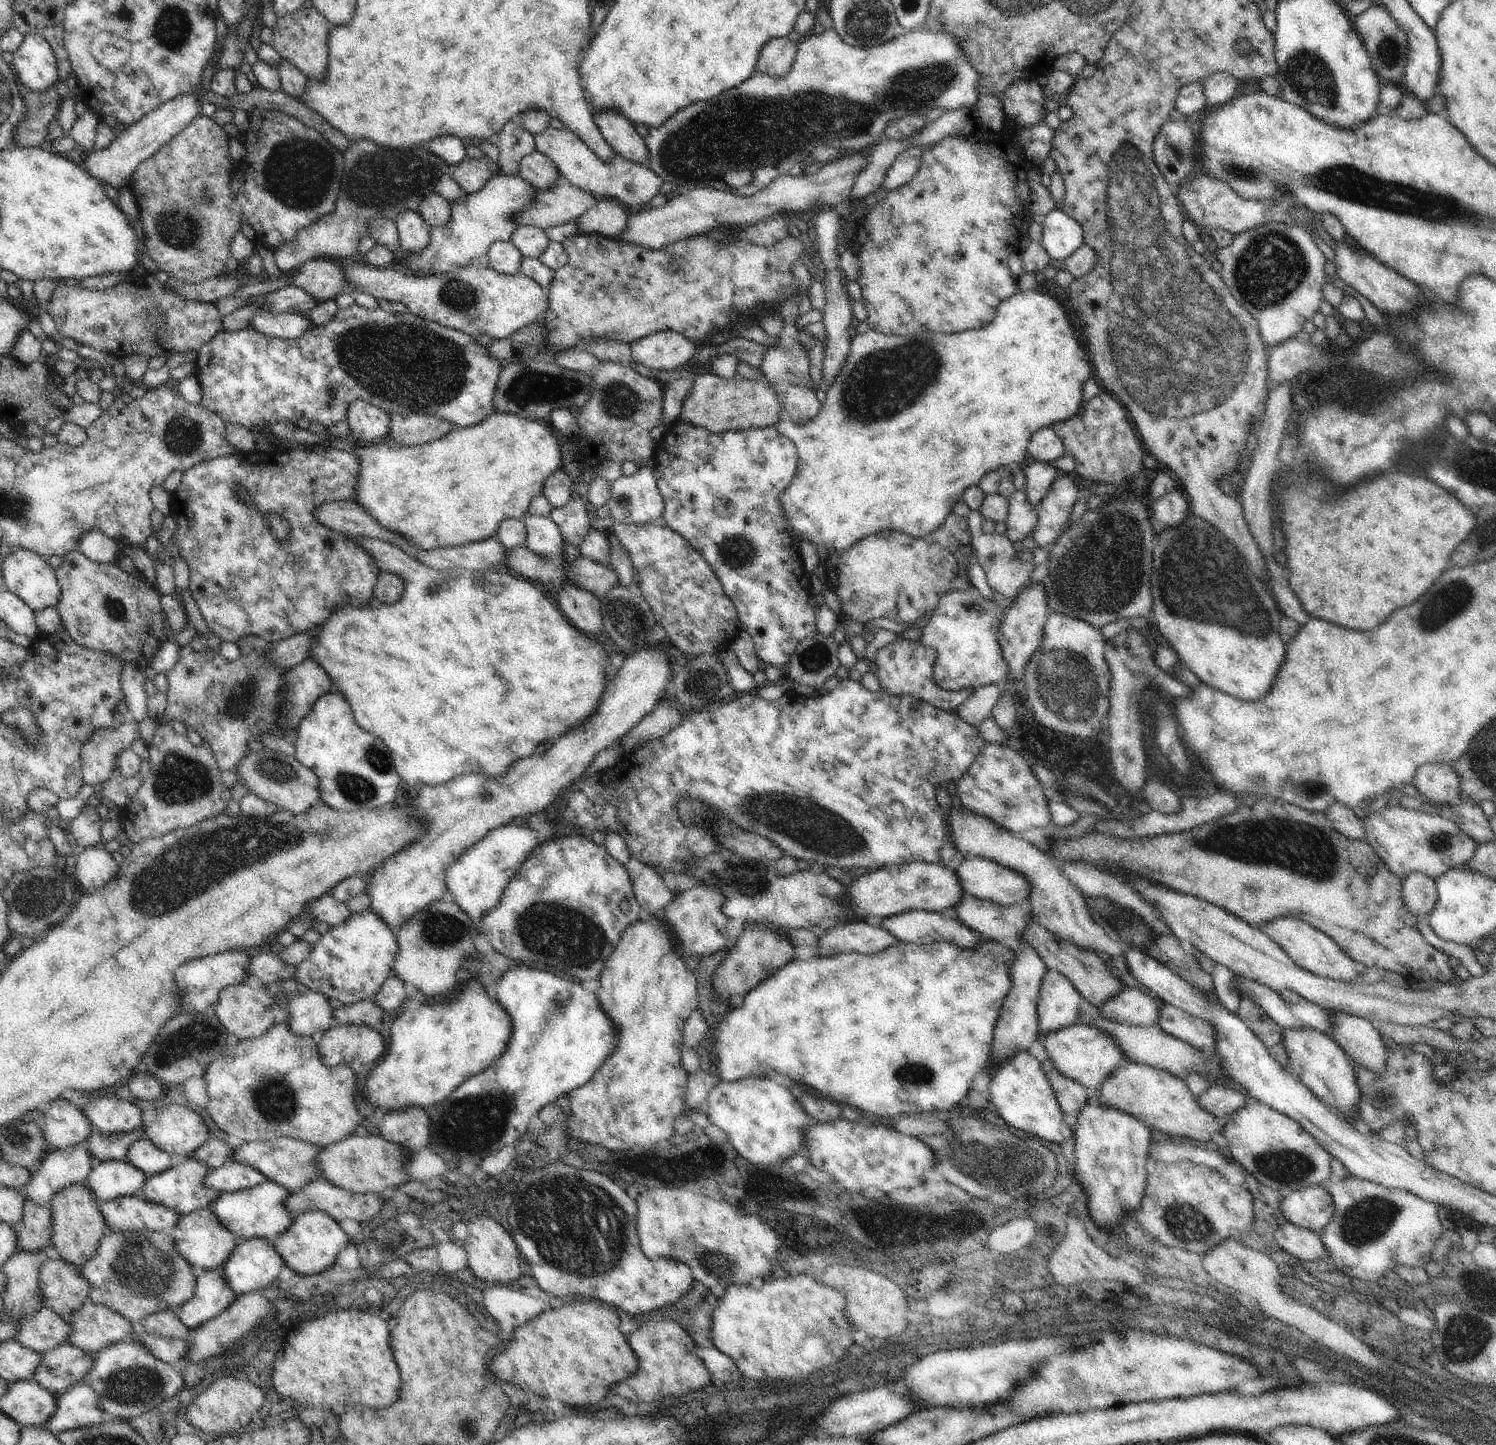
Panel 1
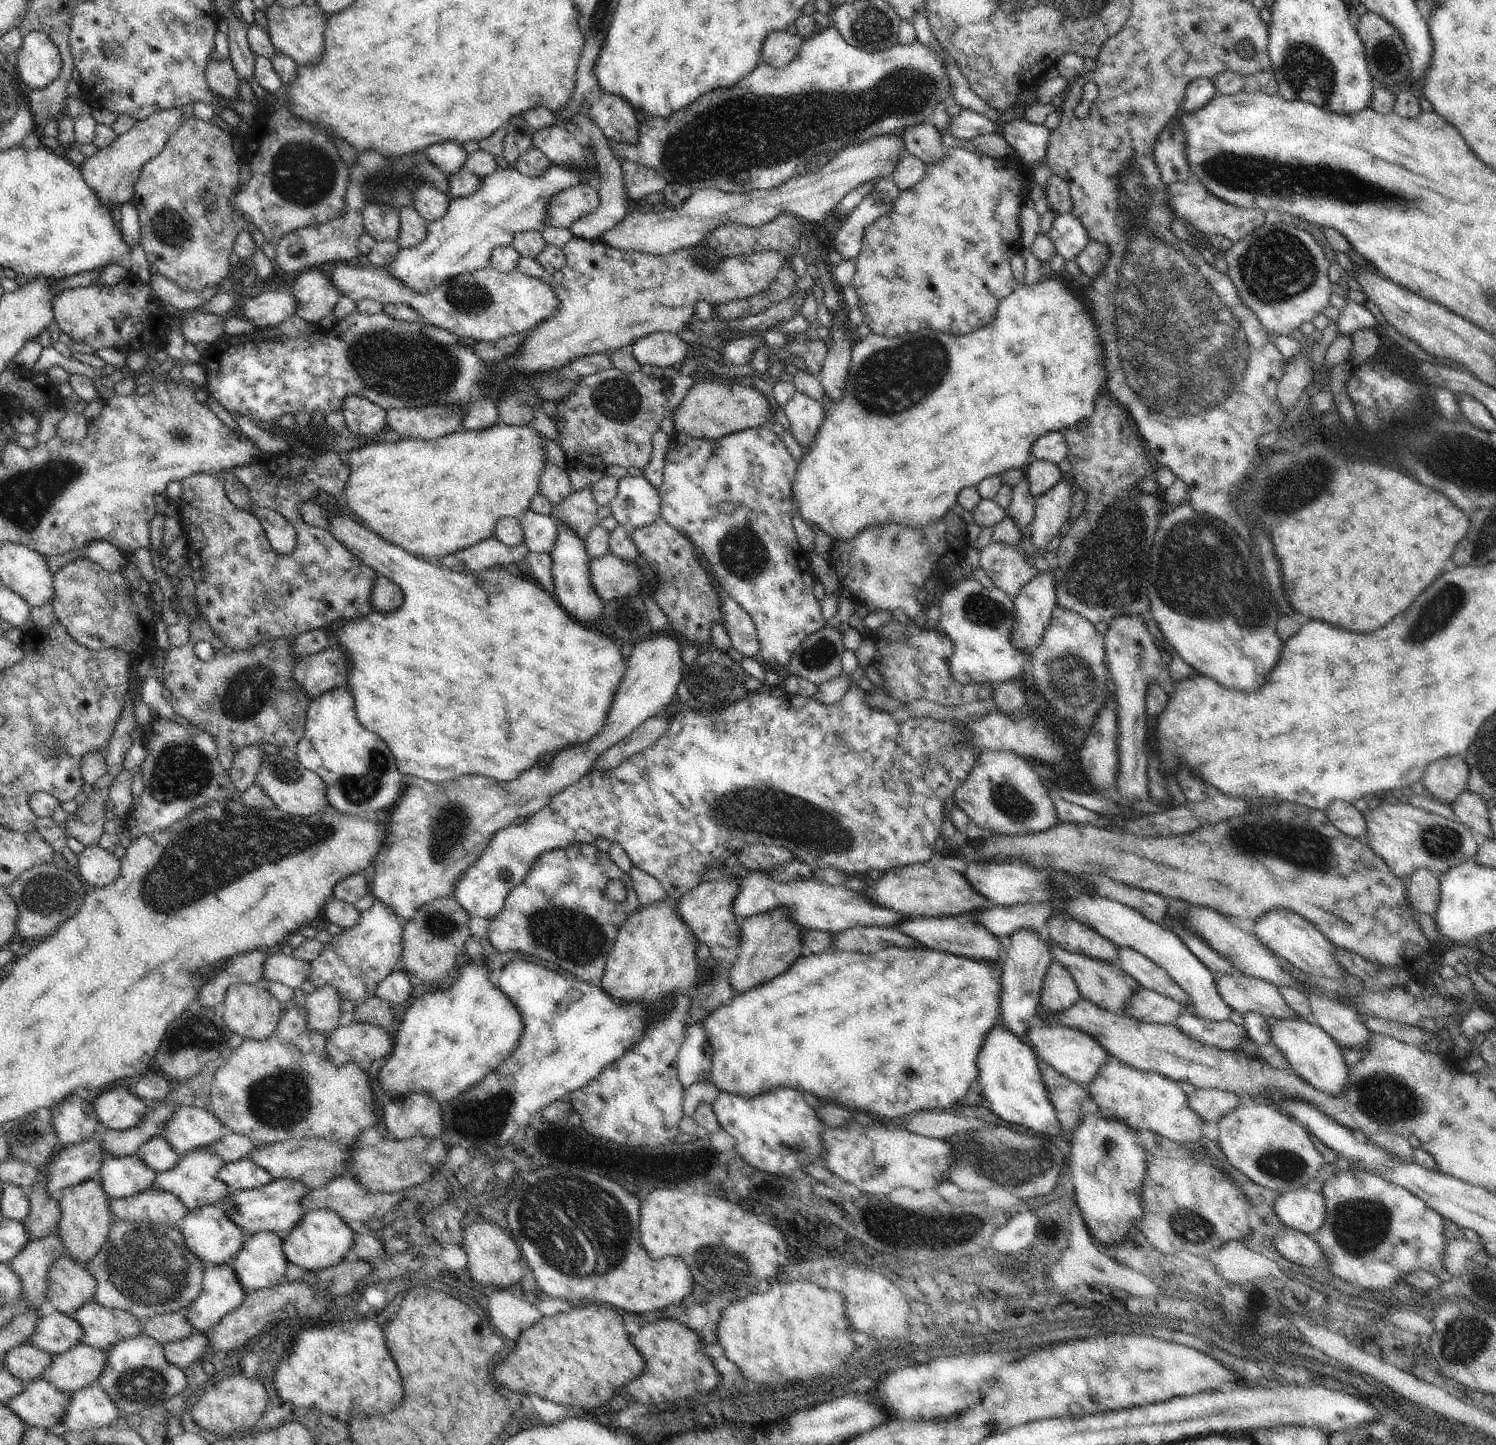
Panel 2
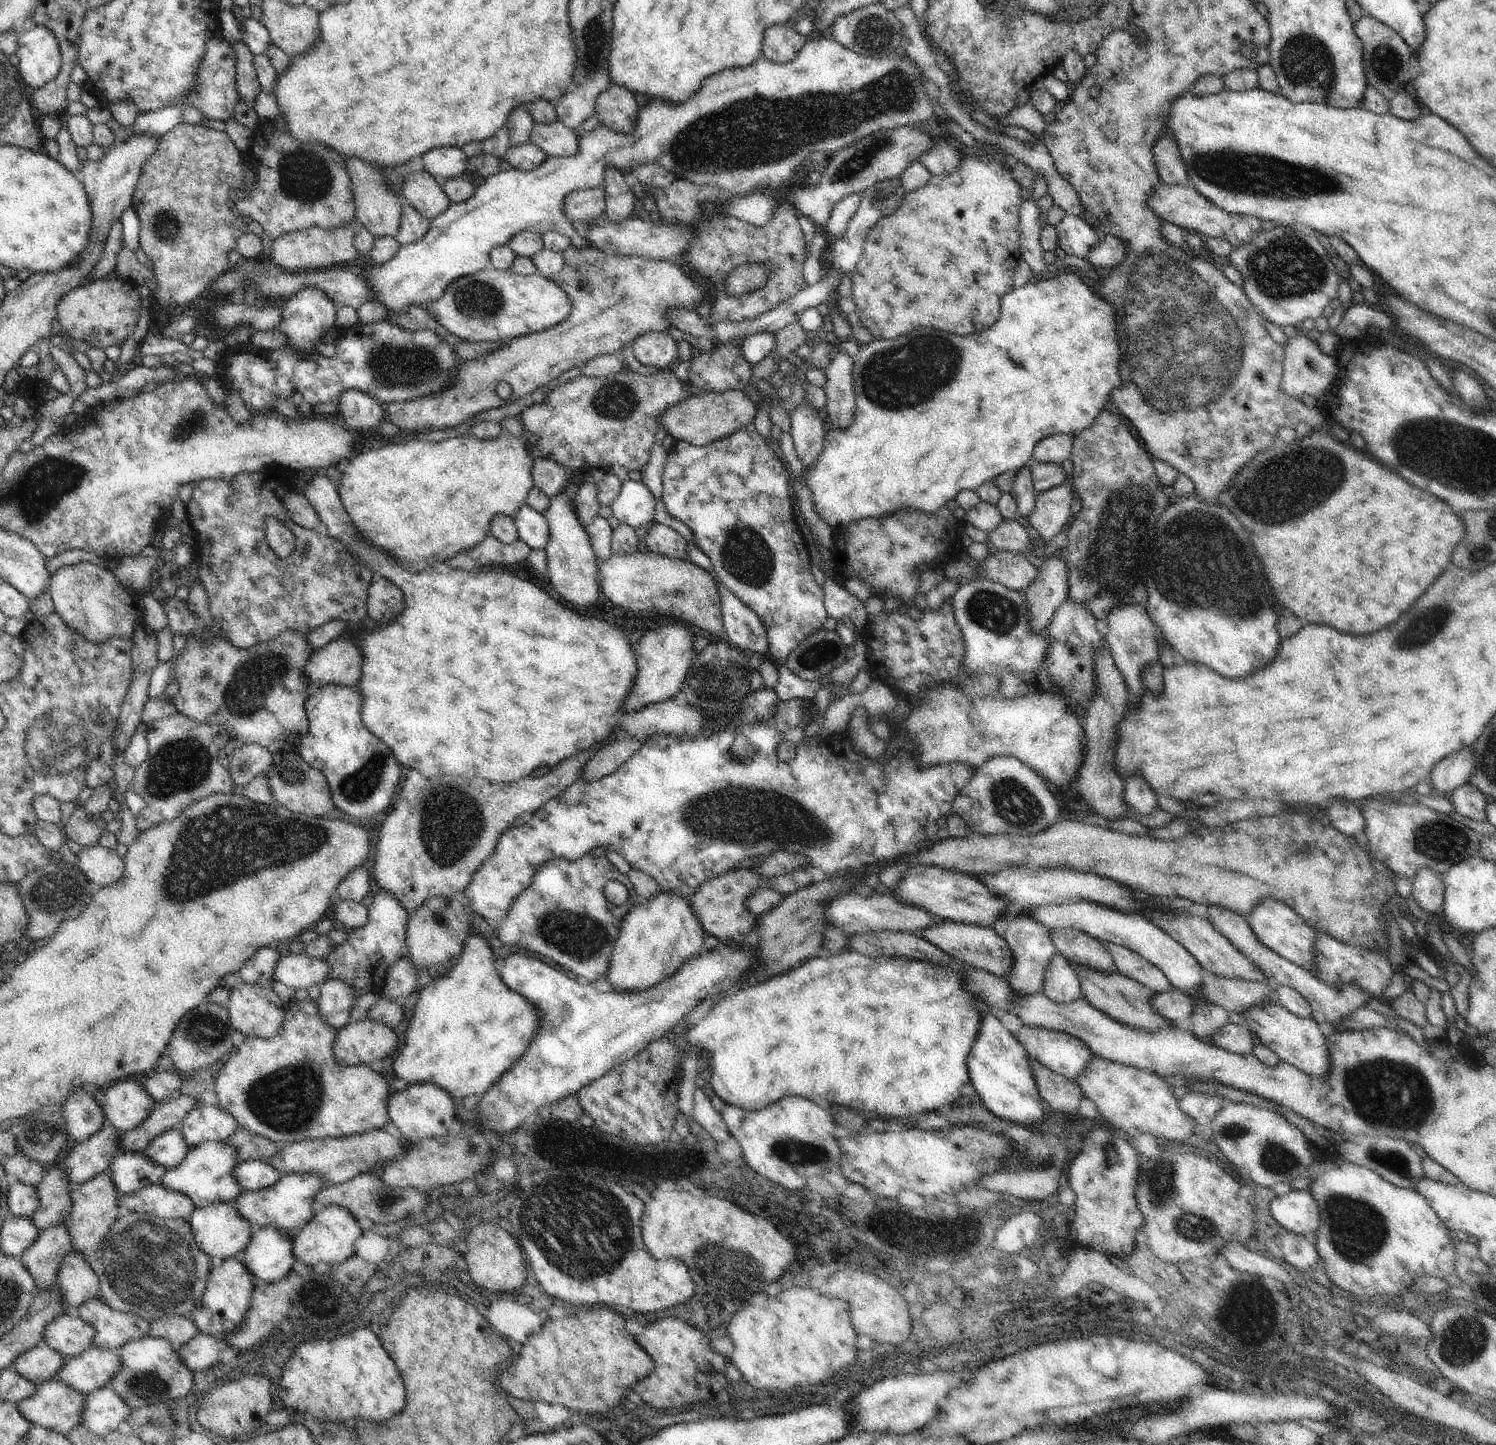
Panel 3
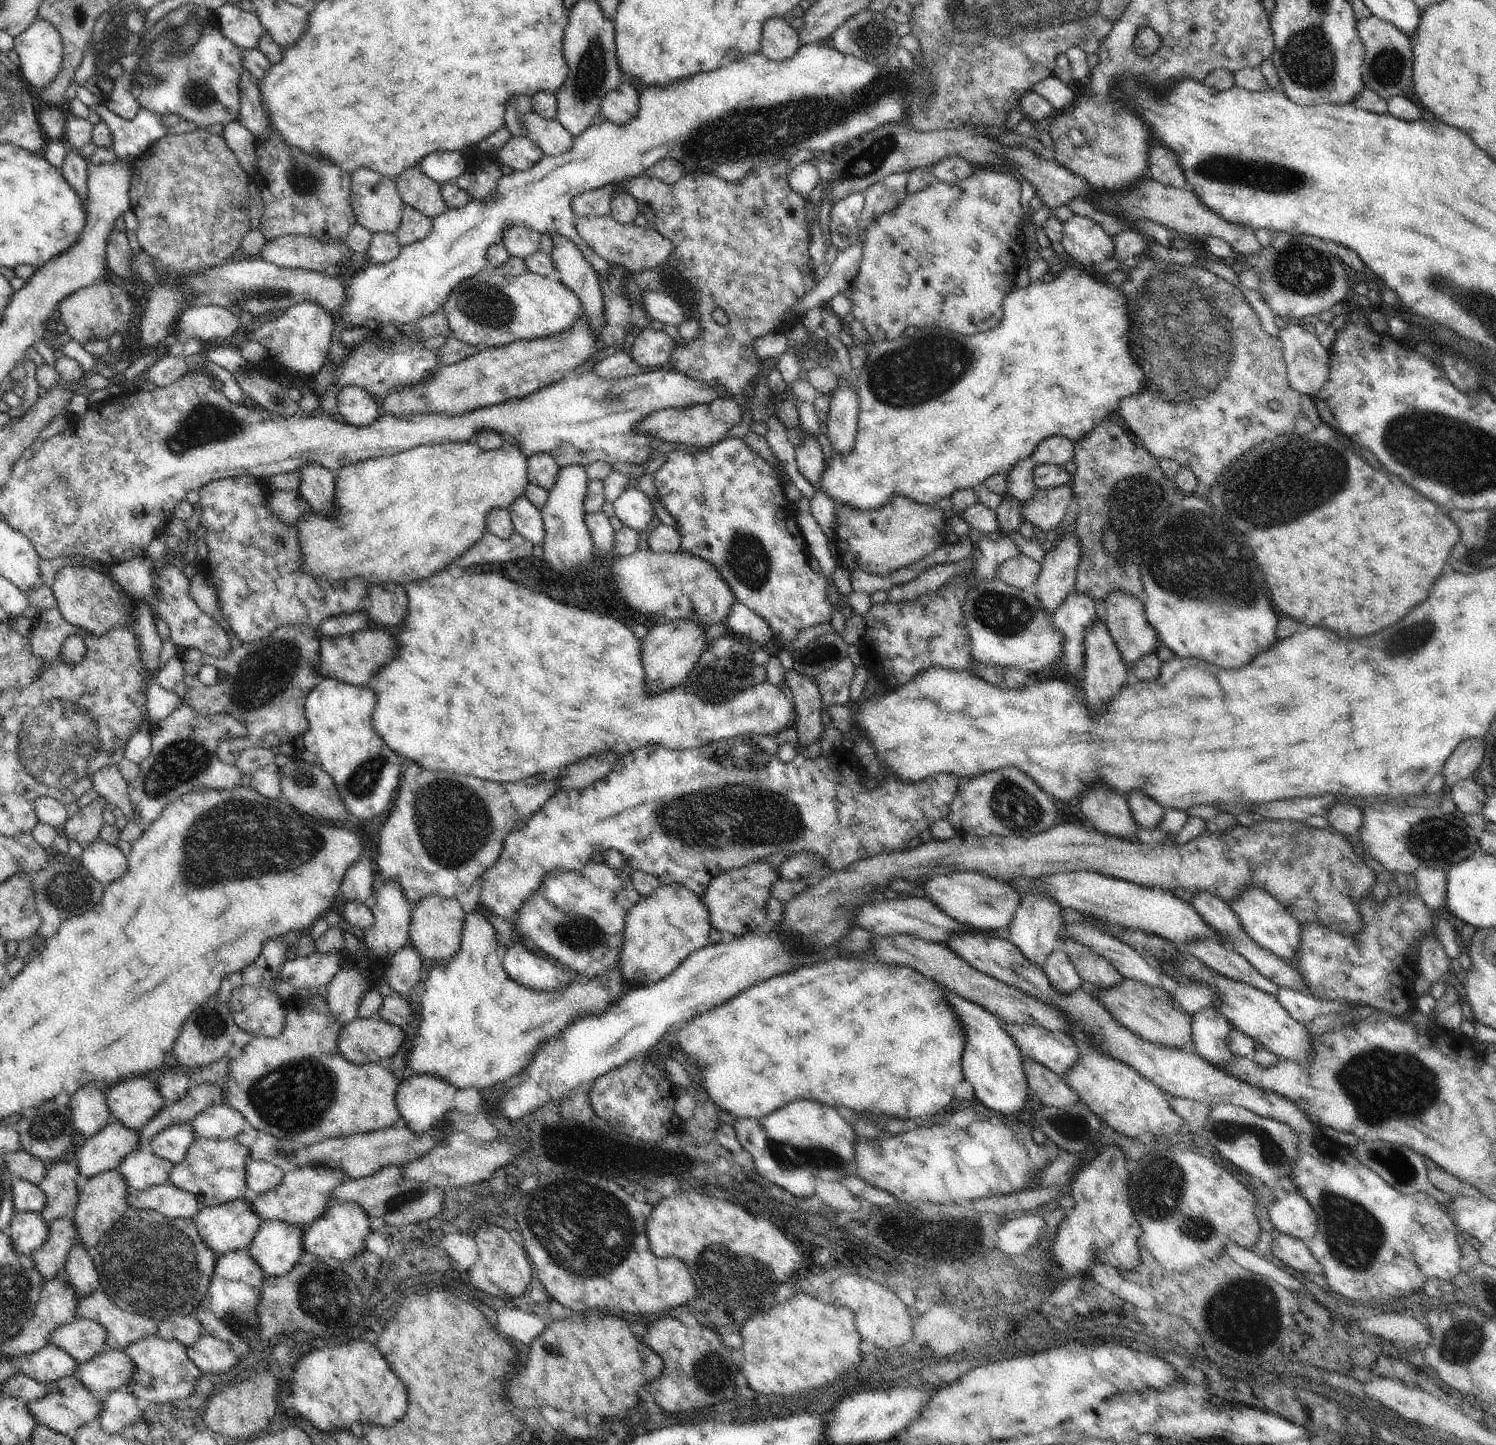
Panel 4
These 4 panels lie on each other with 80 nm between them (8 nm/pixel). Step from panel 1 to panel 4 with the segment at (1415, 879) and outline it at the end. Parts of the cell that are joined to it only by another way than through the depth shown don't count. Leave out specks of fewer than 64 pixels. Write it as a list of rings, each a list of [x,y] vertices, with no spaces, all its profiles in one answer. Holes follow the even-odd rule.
[[[1418,868],[1415,872],[1419,898],[1430,910],[1444,909],[1447,898],[1447,873],[1440,868]]]

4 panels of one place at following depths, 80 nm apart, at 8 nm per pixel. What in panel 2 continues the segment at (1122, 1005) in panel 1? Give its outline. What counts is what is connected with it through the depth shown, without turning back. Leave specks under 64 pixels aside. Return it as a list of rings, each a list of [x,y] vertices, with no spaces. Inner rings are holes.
[[[1144,987],[1131,996],[1125,1011],[1128,1017],[1137,1021],[1163,1025],[1176,1023],[1182,1015],[1187,1013],[1184,1003]]]

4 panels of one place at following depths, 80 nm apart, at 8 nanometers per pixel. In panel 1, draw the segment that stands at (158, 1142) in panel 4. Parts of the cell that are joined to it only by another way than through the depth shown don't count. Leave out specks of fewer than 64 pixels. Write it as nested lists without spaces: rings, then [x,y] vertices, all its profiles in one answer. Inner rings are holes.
[[[145,1137],[141,1140],[136,1140],[130,1146],[130,1150],[126,1154],[126,1160],[130,1164],[134,1164],[140,1172],[144,1172],[148,1178],[169,1170],[177,1161],[168,1152],[160,1150],[154,1142],[150,1142]]]

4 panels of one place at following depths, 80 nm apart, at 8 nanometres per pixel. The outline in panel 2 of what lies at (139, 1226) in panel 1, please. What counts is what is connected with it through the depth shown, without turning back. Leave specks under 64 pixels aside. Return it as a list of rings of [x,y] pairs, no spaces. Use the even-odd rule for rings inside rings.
[[[152,1188],[134,1196],[110,1199],[109,1207],[114,1219],[139,1224],[179,1223],[189,1211],[176,1195]]]

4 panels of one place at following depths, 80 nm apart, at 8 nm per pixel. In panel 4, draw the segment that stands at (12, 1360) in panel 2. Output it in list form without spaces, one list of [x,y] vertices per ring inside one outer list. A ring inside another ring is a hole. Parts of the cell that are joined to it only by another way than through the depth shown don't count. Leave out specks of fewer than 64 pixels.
[[[49,1343],[19,1360],[18,1372],[48,1386],[60,1378],[73,1375],[76,1366],[78,1363],[72,1356]]]

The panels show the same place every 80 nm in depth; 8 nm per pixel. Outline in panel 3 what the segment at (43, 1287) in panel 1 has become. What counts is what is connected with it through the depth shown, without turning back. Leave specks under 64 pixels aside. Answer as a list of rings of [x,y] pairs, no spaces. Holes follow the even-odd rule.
[[[72,1248],[64,1255],[60,1265],[56,1284],[63,1290],[63,1305],[65,1310],[70,1306],[80,1306],[85,1300],[96,1297],[99,1294],[99,1278],[91,1267],[90,1259],[85,1257],[80,1251]]]

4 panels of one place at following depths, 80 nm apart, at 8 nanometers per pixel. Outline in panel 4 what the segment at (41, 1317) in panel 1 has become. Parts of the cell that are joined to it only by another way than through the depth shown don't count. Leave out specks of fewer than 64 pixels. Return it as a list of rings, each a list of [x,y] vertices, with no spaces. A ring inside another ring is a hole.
[[[83,1317],[52,1330],[50,1343],[64,1350],[77,1362],[88,1362],[108,1348],[105,1345],[106,1328]]]

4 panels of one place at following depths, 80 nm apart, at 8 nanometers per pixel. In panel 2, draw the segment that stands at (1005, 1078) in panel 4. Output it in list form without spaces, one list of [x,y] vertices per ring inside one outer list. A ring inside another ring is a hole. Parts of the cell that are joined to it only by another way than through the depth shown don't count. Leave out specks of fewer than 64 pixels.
[[[997,1020],[980,1049],[977,1058],[977,1079],[982,1094],[990,1102],[992,1113],[1005,1122],[1024,1126],[1031,1134],[1049,1138],[1050,1135],[1063,1134],[1064,1127],[1062,1116],[1057,1114],[1049,1099],[1038,1062],[1034,1049]]]

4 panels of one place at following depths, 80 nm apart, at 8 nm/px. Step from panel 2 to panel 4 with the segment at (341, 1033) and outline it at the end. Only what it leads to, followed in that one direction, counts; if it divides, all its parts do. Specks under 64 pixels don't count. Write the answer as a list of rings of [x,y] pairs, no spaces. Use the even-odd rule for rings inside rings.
[[[378,1016],[356,1018],[352,1023],[345,1025],[338,1038],[338,1052],[344,1060],[356,1065],[384,1063],[384,1058],[394,1056],[400,1046],[404,1044],[404,1032],[398,1026],[385,1022]]]

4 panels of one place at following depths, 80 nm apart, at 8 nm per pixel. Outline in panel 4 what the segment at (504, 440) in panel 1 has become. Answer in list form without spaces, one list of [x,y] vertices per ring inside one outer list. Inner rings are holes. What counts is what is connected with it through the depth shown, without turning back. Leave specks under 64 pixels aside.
[[[474,440],[468,442],[444,442],[443,444],[422,444],[416,448],[410,448],[405,452],[394,454],[393,456],[384,456],[381,458],[368,458],[362,460],[358,464],[352,464],[342,468],[338,476],[336,476],[336,492],[334,492],[334,514],[332,516],[322,516],[314,510],[310,510],[300,522],[296,522],[296,530],[298,530],[298,542],[300,542],[300,550],[302,550],[302,564],[300,568],[304,568],[304,572],[312,574],[312,576],[320,576],[324,580],[334,580],[334,582],[350,580],[354,576],[362,576],[370,586],[378,586],[378,584],[386,584],[386,582],[402,585],[404,582],[412,582],[412,580],[424,580],[441,572],[445,568],[453,568],[453,563],[473,548],[483,539],[486,534],[486,520],[488,514],[494,508],[504,508],[509,510],[514,504],[514,500],[518,500],[520,496],[525,495],[525,488],[528,486],[527,476],[528,458],[522,454],[520,446],[515,441],[505,440],[504,445],[498,450],[482,450],[480,444]]]

